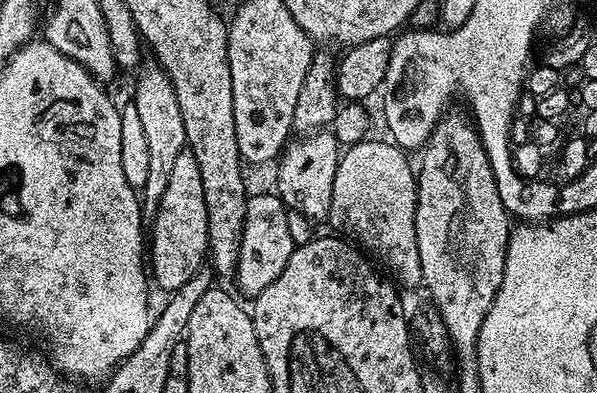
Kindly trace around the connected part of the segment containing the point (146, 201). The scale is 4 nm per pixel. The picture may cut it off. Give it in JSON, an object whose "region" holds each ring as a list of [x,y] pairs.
{"region":[[[156,64],[147,66],[136,75],[138,78],[133,86],[132,113],[139,120],[143,137],[147,140],[147,184],[143,191],[143,210],[146,215],[152,216],[156,214],[163,200],[163,191],[167,188],[175,159],[178,158],[179,152],[186,150],[187,143],[183,115],[179,112],[179,100],[175,100],[175,88],[167,72]]]}

